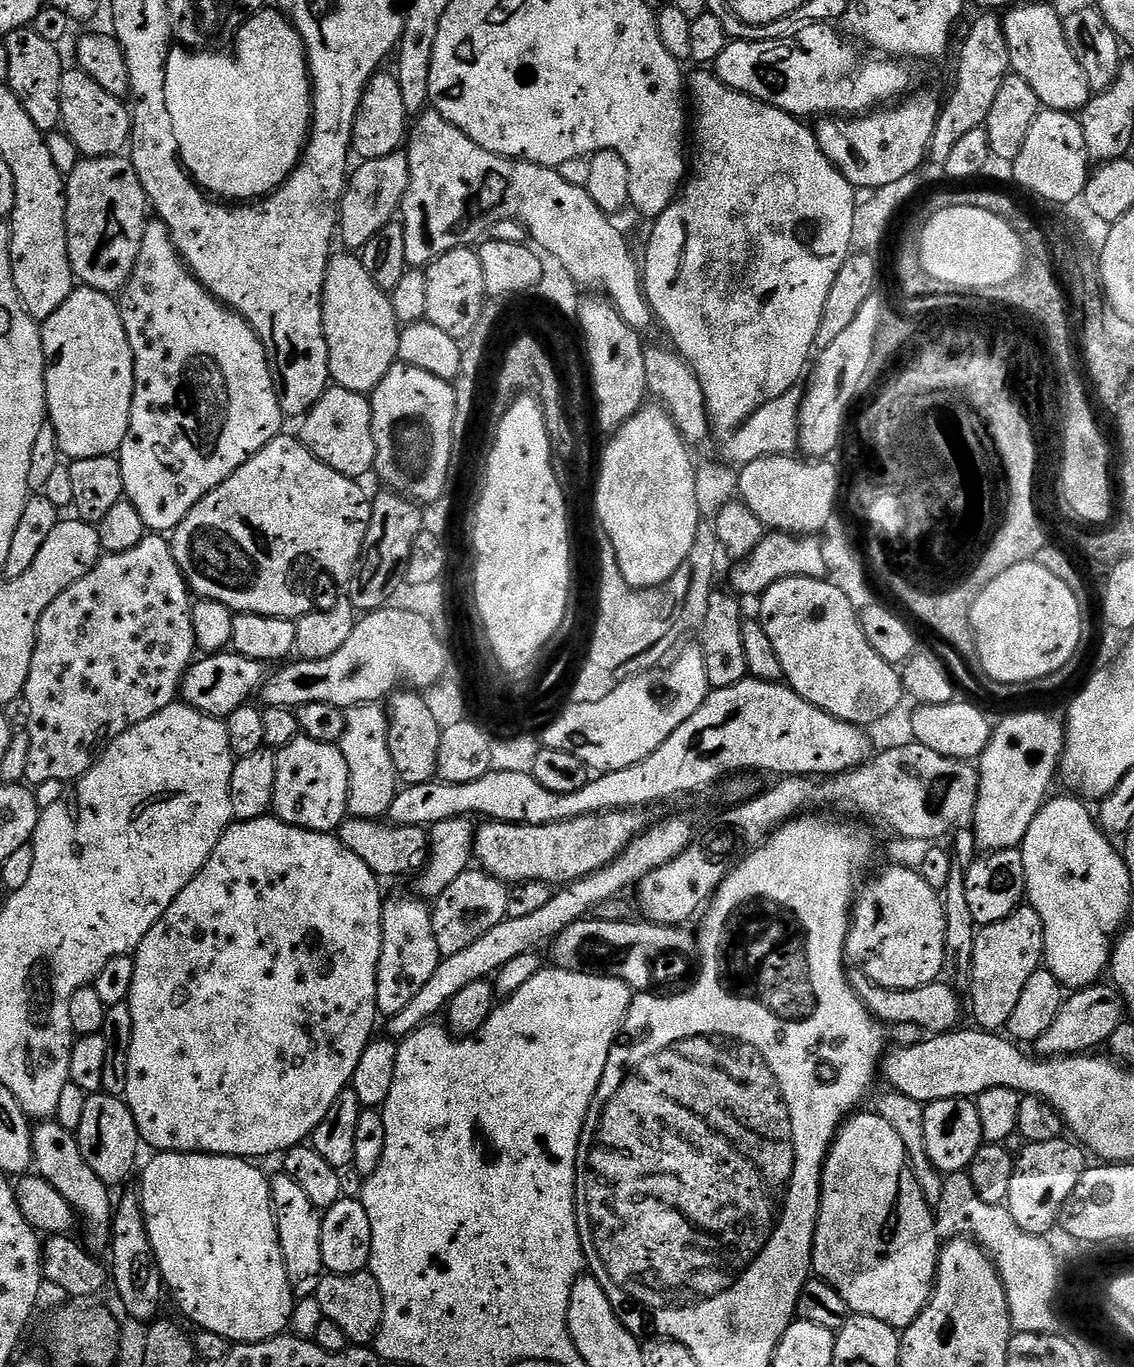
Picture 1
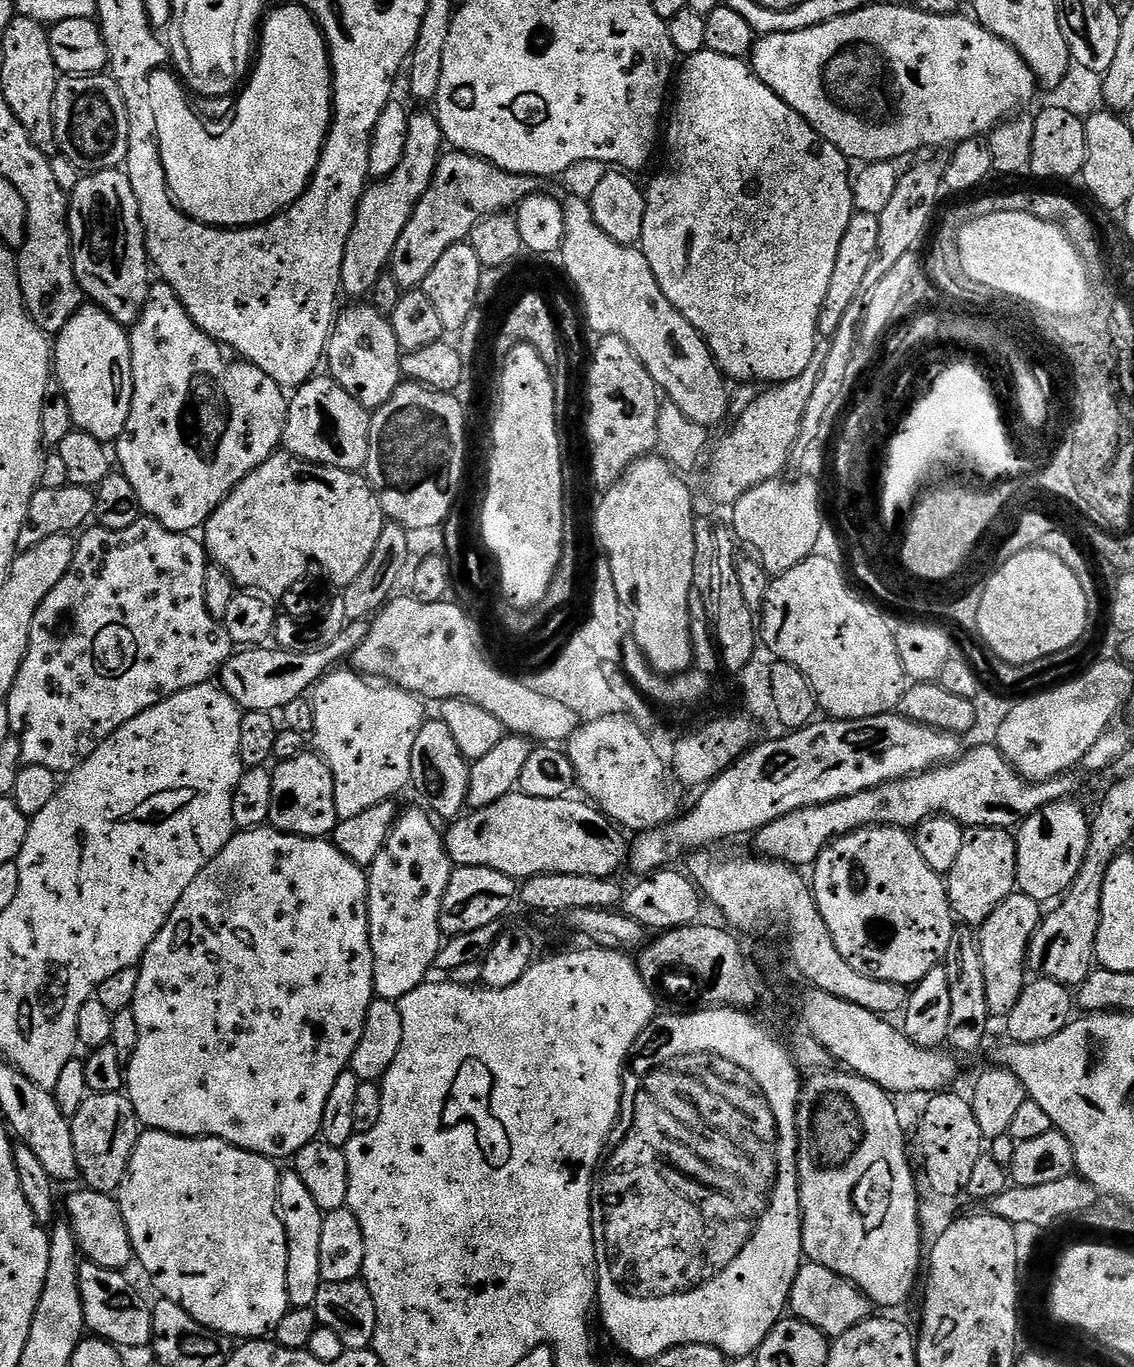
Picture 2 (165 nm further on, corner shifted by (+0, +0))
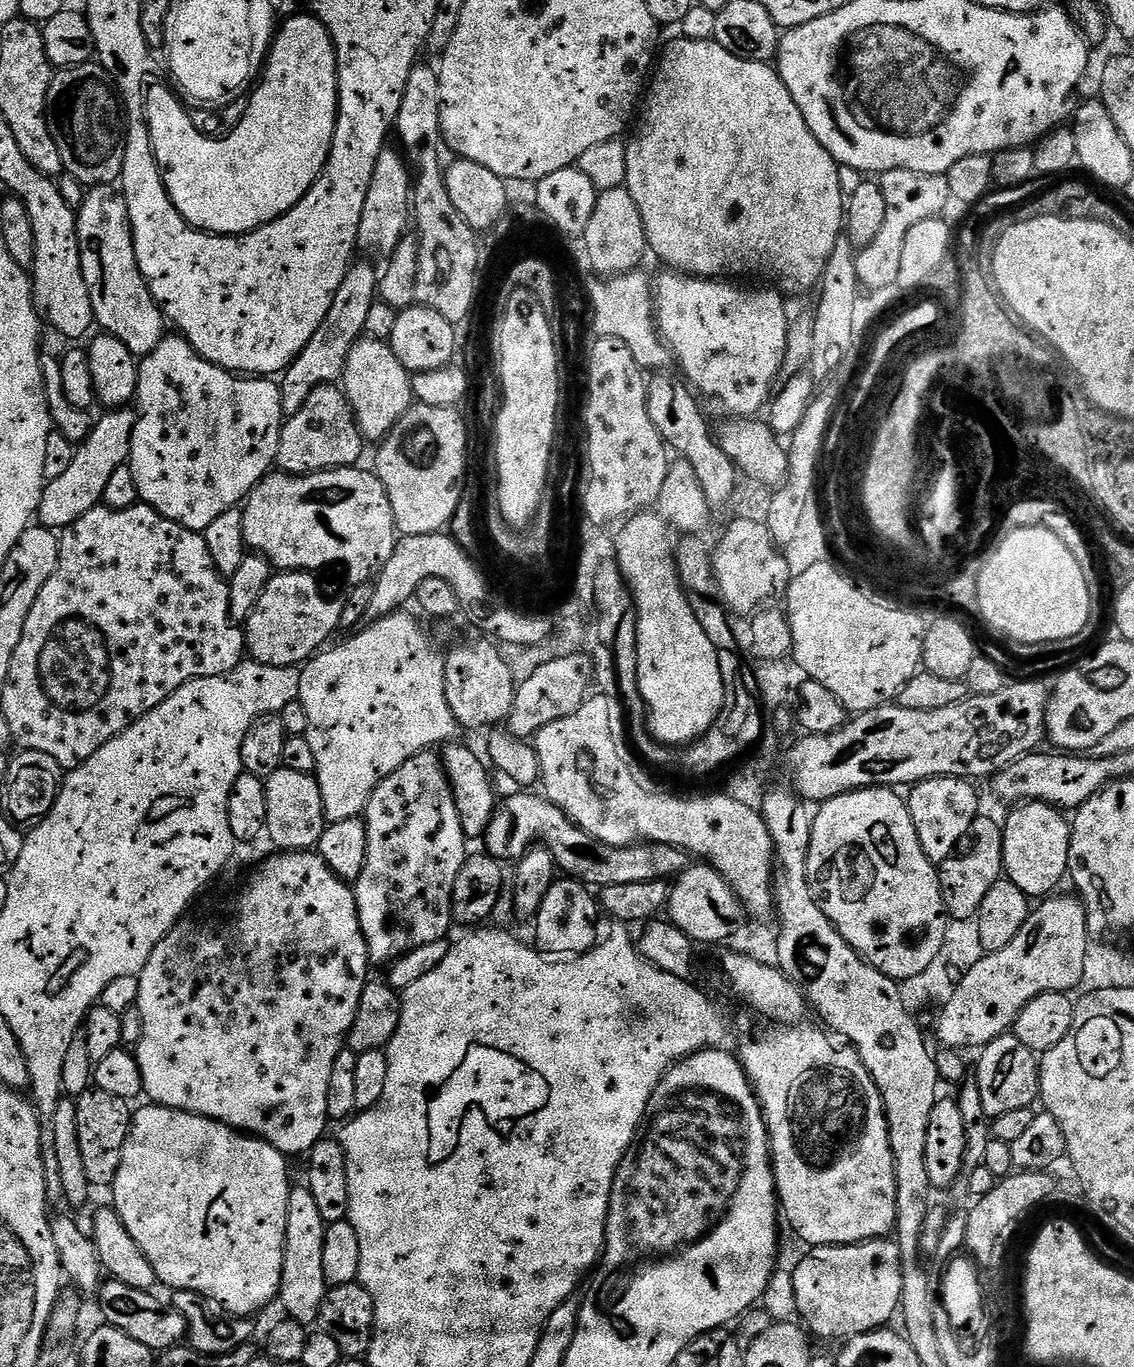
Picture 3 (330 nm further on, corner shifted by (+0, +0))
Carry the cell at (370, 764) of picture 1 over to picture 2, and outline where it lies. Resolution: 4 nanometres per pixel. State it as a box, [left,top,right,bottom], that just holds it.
[310,670,426,820]

